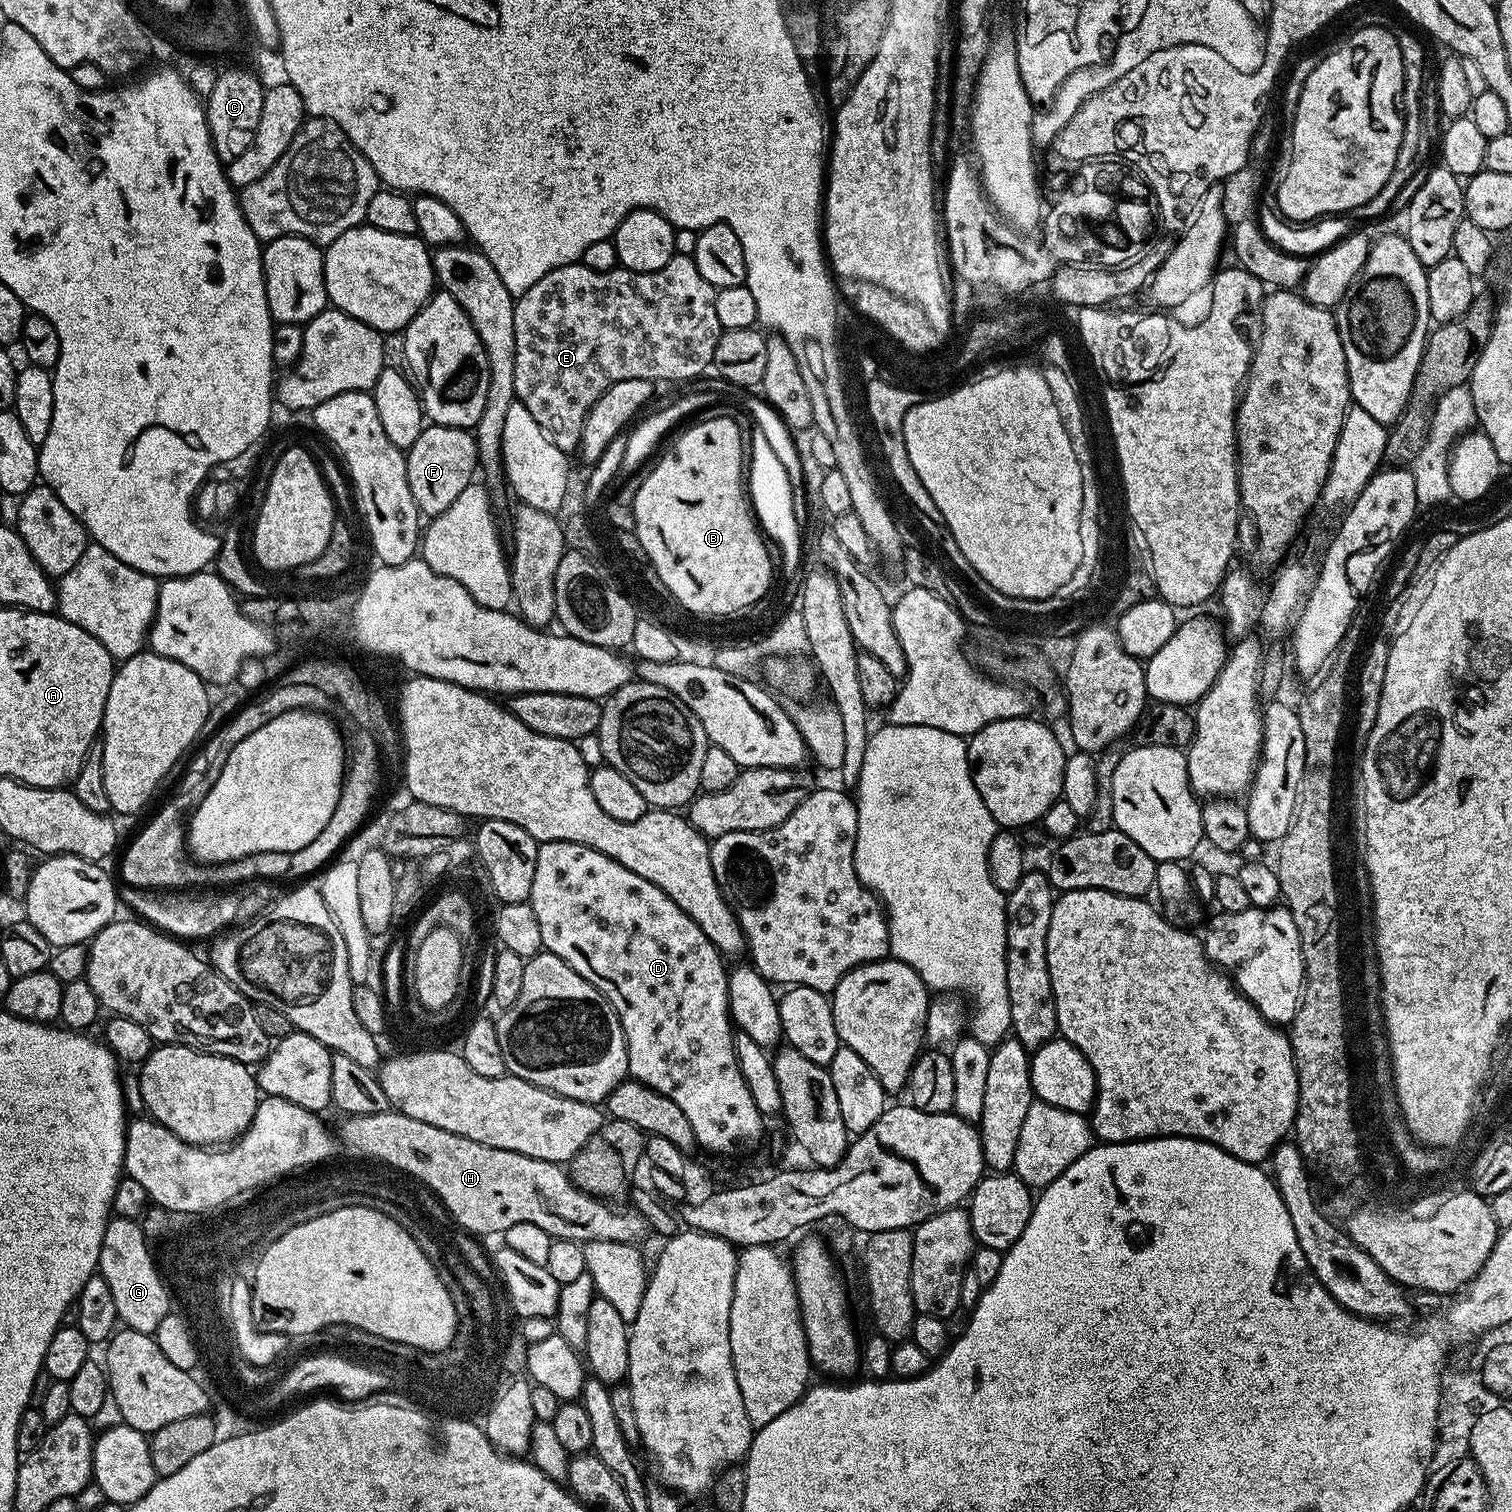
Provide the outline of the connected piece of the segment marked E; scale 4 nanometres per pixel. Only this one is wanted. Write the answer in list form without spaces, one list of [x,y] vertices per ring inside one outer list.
[[[674,255],[670,258],[670,262],[666,262],[666,266],[662,266],[662,270],[653,272],[631,272],[629,268],[619,266],[603,272],[602,270],[590,270],[583,262],[558,266],[554,270],[550,270],[550,274],[538,278],[538,282],[534,282],[534,286],[530,286],[530,290],[526,290],[526,294],[515,297],[514,390],[516,391],[516,400],[522,406],[526,406],[526,410],[530,410],[534,422],[538,422],[538,426],[542,426],[546,438],[550,438],[550,442],[554,442],[554,446],[558,446],[558,450],[562,450],[566,454],[575,453],[580,442],[586,414],[592,409],[594,402],[598,402],[598,398],[602,398],[602,394],[606,390],[610,390],[610,386],[614,386],[614,382],[626,382],[630,378],[642,378],[653,382],[659,382],[659,380],[692,382],[697,377],[703,377],[709,371],[714,358],[714,346],[718,346],[718,338],[722,331],[718,322],[718,313],[714,307],[717,291],[717,288],[710,286],[710,282],[706,282],[706,278],[702,278],[702,274],[698,274],[698,266],[694,266],[691,256]]]

